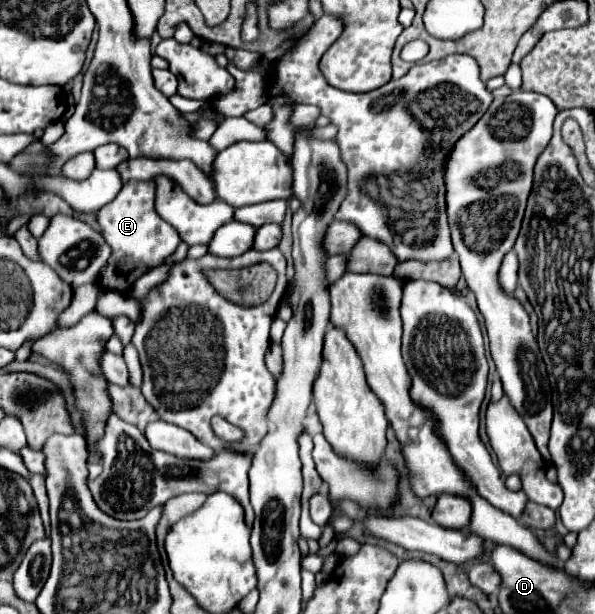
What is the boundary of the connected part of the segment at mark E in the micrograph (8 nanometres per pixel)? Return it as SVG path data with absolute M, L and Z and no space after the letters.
M128 181L118 197L106 203L98 211L98 223L102 227L102 235L106 243L112 247L112 257L108 259L106 273L102 273L100 283L108 289L118 289L122 293L130 291L136 277L144 275L152 267L160 265L180 243L178 231L160 219L154 209L156 185L154 181Z

